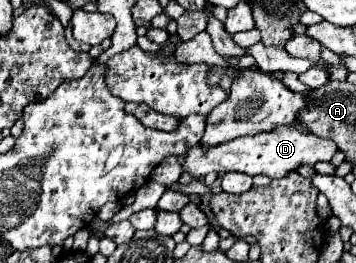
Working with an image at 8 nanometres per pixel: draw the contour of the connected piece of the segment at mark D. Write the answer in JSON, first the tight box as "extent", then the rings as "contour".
{"extent":[182,125,338,179],"contour":[[[296,125],[292,127],[274,127],[274,131],[258,133],[252,137],[238,137],[234,141],[216,145],[208,151],[198,151],[192,147],[186,153],[186,159],[182,163],[182,169],[194,177],[202,177],[208,173],[228,173],[228,171],[240,171],[246,175],[266,175],[270,179],[282,179],[290,171],[296,171],[300,165],[316,165],[322,161],[330,161],[338,147],[330,143],[330,139],[322,139],[314,133],[308,133]]]}

